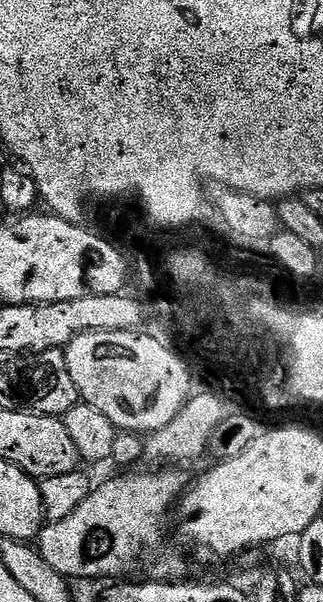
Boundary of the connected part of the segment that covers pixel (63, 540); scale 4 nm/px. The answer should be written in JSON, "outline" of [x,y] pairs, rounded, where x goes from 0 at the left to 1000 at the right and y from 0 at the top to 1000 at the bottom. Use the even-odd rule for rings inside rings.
{"outline":[[[412,781],[406,786],[372,786],[362,796],[334,796],[322,804],[288,807],[279,826],[266,826],[266,832],[254,832],[254,839],[241,839],[241,846],[229,846],[229,852],[217,852],[217,859],[201,859],[195,865],[176,869],[139,867],[136,877],[124,880],[118,890],[118,912],[130,919],[130,925],[142,925],[142,934],[155,939],[155,945],[167,945],[183,955],[198,957],[214,965],[232,962],[334,962],[322,965],[359,965],[375,958],[409,958],[421,949],[421,935],[446,940],[449,957],[498,965],[557,965],[573,960],[570,955],[582,949],[582,942],[570,937],[570,929],[542,915],[539,910],[520,909],[520,895],[508,890],[508,874],[520,869],[520,854],[536,854],[539,844],[548,841],[551,831],[576,814],[576,801],[545,782],[433,782]]]}

